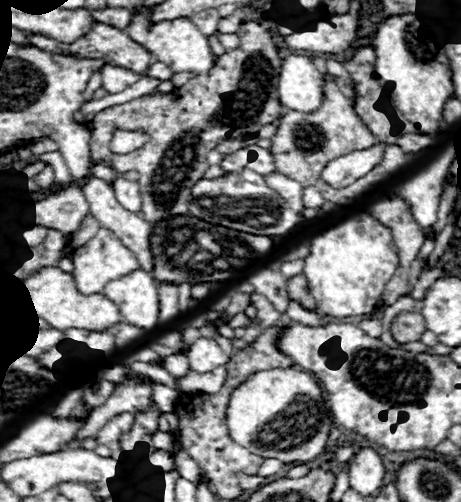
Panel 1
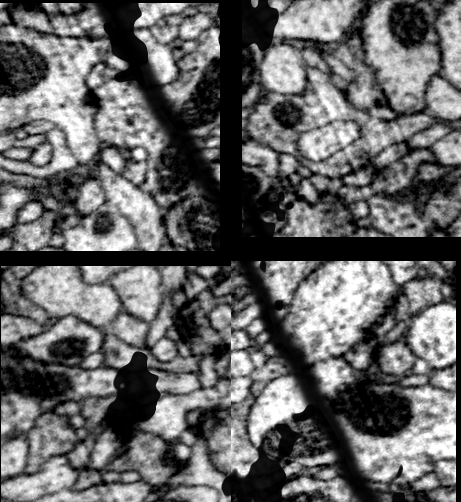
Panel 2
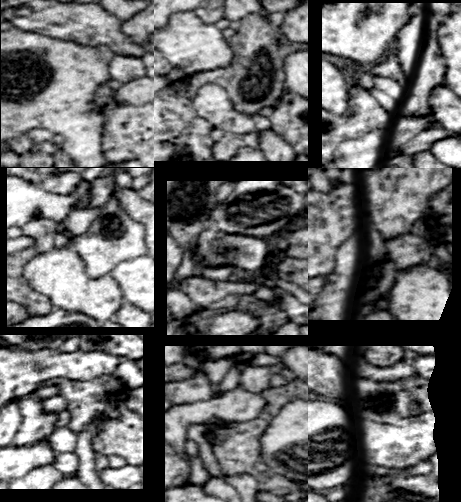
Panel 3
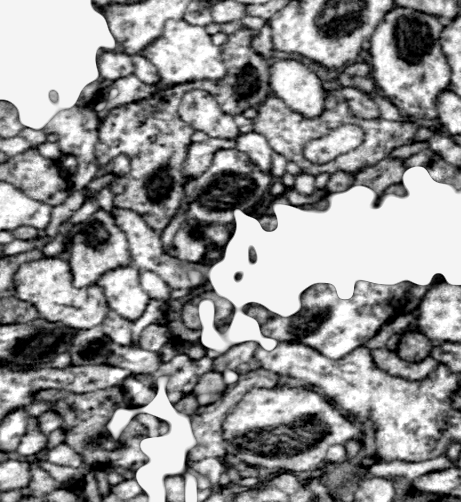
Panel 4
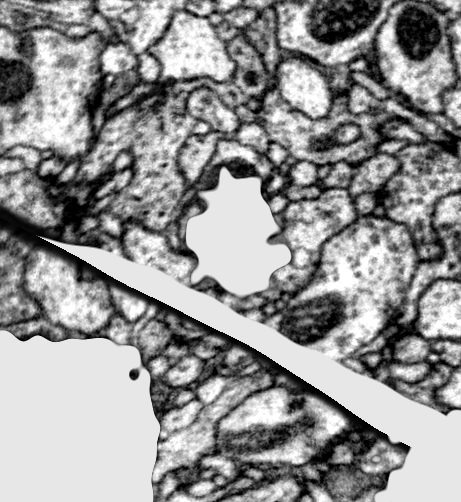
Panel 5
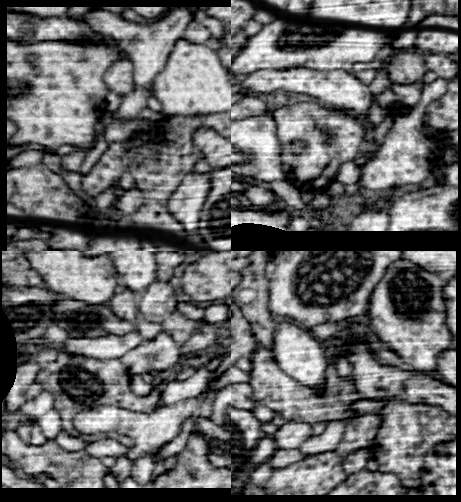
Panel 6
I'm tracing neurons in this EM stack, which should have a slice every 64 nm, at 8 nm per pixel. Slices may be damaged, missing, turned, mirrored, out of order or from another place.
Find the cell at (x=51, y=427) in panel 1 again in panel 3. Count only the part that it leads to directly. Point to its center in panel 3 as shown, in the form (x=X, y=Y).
(x=12, y=463)

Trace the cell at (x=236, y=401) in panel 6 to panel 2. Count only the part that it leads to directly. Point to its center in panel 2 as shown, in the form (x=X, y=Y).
(x=253, y=154)

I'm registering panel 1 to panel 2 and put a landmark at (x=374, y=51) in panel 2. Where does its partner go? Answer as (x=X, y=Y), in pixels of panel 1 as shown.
(x=391, y=73)

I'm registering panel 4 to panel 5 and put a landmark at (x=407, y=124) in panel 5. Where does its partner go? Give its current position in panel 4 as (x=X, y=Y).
(x=404, y=131)

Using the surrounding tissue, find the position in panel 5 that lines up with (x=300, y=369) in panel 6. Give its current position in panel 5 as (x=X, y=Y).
(x=309, y=108)

